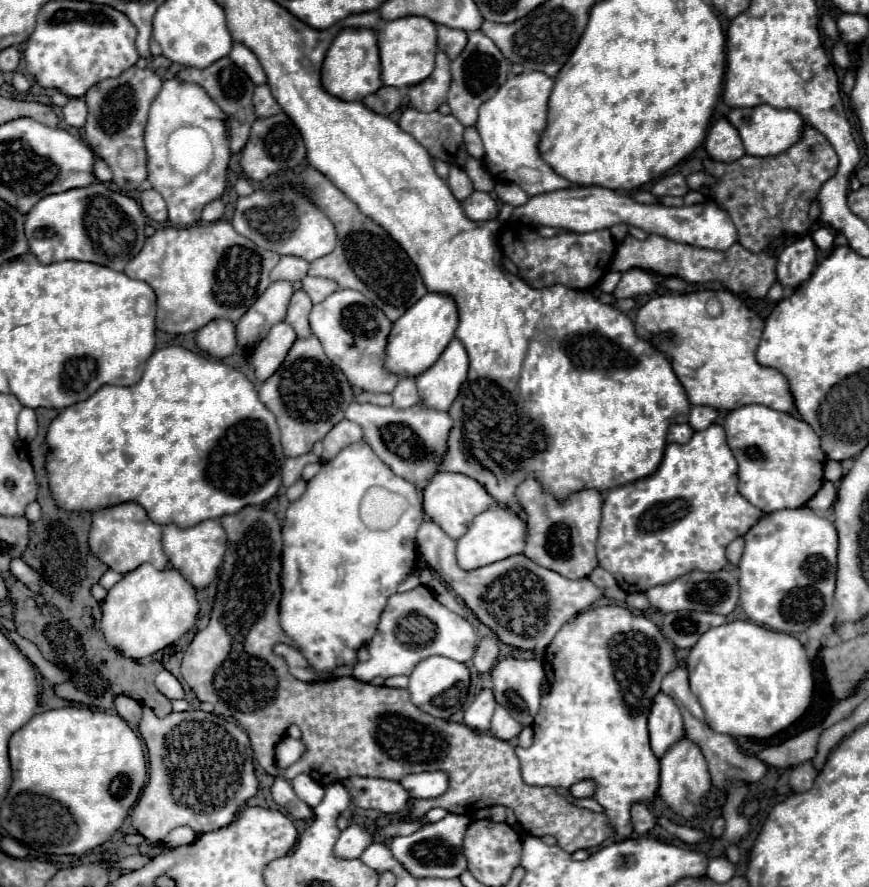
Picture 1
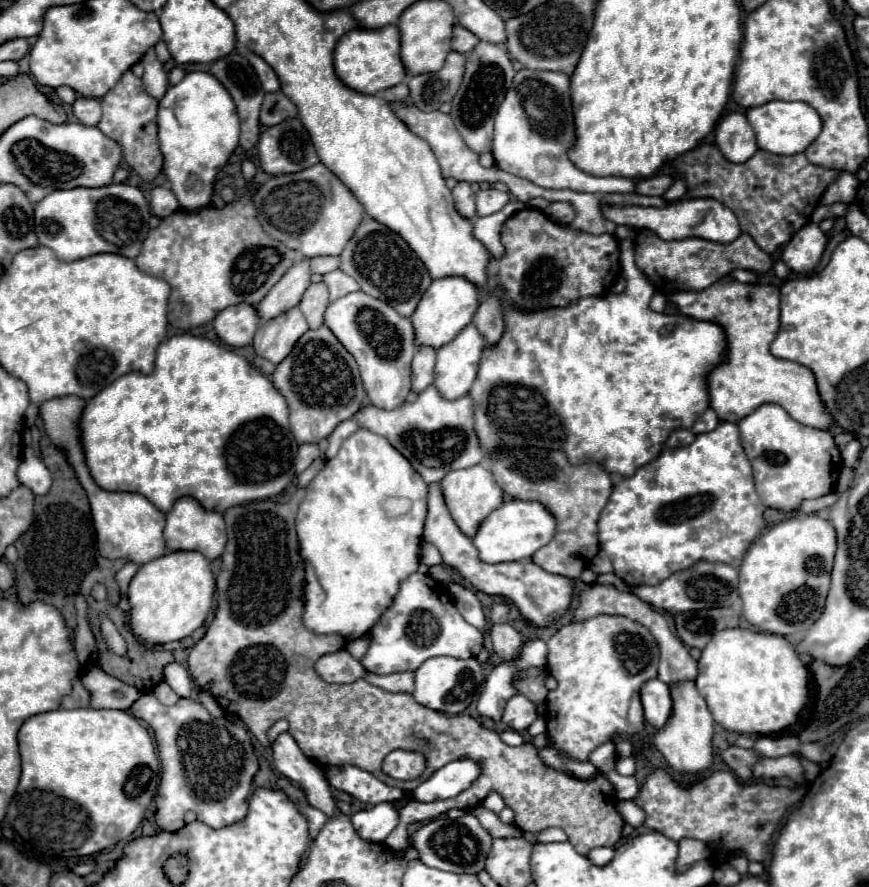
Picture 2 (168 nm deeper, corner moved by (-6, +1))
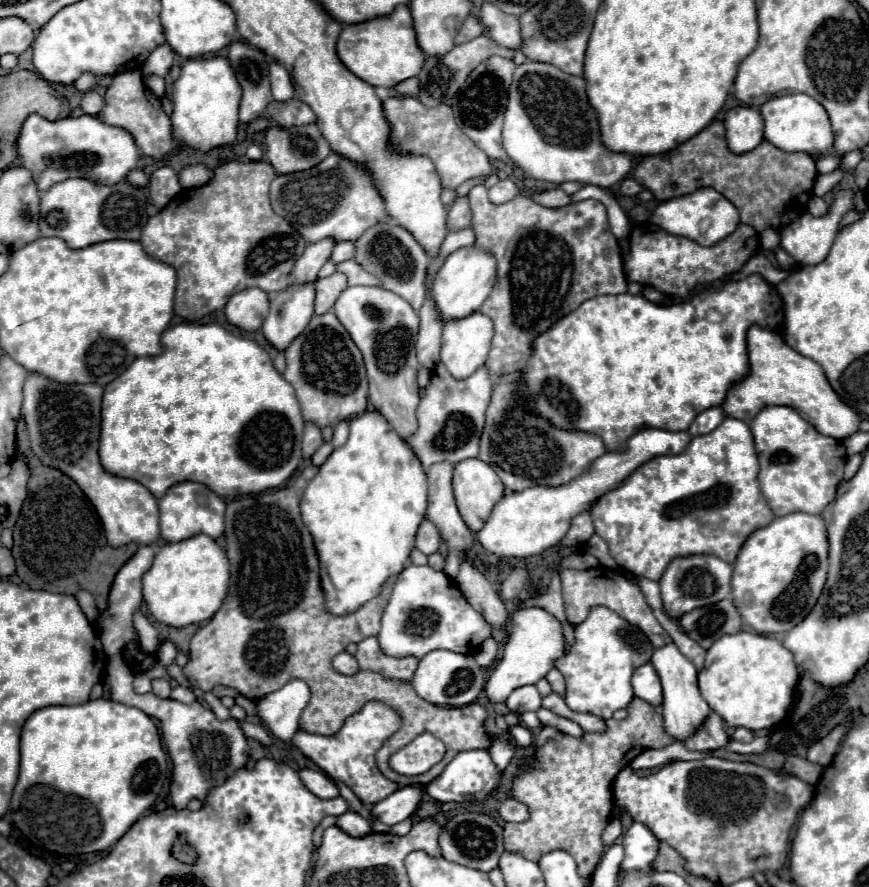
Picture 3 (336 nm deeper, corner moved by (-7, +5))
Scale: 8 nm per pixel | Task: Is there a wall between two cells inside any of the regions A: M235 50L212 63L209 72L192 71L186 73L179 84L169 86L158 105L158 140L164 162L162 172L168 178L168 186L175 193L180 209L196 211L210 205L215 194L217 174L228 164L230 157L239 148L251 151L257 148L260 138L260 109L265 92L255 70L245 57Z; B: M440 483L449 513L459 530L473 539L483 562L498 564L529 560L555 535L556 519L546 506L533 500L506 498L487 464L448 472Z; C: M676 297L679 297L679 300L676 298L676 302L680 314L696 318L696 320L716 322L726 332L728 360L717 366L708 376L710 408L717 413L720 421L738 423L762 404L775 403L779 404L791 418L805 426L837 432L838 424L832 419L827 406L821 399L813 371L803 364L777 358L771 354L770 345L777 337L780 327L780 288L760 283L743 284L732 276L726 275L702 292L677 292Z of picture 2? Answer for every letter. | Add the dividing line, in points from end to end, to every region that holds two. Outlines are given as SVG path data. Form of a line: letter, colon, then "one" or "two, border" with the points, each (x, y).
A: two, border (208, 72), (223, 86), (234, 101), (239, 121), (239, 147)
B: two, border (505, 497), (479, 525), (474, 536), (471, 538)
C: one

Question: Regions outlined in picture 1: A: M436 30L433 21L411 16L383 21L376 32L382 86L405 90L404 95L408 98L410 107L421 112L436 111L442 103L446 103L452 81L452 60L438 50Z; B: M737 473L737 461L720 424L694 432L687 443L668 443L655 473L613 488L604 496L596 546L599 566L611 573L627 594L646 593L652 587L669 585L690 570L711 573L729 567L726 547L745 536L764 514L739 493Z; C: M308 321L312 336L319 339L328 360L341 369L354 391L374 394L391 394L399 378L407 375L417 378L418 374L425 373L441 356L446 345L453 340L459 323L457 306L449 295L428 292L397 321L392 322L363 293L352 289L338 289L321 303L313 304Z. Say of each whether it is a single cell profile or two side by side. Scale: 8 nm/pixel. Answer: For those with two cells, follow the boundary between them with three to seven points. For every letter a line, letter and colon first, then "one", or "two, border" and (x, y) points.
A: two, border (438, 50), (435, 53), (433, 70), (423, 80), (404, 89)
B: one
C: two, border (392, 322), (384, 346), (383, 366), (398, 378)

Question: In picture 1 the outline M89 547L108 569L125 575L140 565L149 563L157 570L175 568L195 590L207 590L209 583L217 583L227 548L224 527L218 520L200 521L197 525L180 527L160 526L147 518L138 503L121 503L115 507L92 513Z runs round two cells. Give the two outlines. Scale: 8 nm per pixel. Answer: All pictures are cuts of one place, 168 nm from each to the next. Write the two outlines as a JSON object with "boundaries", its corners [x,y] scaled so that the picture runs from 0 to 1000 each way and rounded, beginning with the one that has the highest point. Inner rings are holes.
{"boundaries":[[[[139,567],[132,572],[106,578],[102,617],[124,641],[144,648],[161,637],[171,635],[181,643],[193,643],[196,636],[186,617],[186,593],[169,584],[159,567]]],[[[251,586],[230,587],[227,592],[207,594],[186,593],[186,617],[196,640],[201,640],[224,665],[238,665],[241,657],[250,657],[252,644],[261,618],[258,594]]]]}

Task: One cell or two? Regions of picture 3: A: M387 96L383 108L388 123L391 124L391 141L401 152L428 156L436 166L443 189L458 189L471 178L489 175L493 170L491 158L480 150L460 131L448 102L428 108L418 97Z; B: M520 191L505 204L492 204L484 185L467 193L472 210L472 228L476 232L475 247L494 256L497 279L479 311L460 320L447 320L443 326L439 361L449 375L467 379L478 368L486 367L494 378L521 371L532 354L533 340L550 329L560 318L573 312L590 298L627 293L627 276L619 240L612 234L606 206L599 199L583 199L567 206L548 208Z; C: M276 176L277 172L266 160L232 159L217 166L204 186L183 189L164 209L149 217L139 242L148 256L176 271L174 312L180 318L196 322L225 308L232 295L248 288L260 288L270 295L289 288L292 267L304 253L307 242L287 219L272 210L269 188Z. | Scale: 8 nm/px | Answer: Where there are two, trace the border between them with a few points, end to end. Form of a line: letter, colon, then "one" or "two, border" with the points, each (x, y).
A: one
B: two, border (478, 311), (486, 315), (492, 323), (492, 338), (485, 366)
C: one

